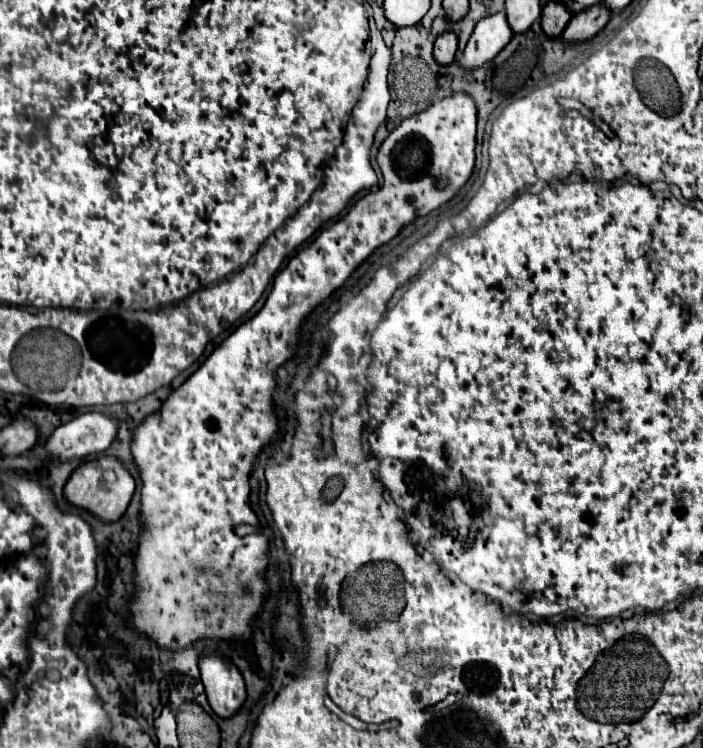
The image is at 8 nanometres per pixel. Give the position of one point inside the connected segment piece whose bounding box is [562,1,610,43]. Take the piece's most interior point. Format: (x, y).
(583, 25)

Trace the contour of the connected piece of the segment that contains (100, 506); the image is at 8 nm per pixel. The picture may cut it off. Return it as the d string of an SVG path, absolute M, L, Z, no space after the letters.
M100 457L100 459L80 465L64 487L64 495L70 503L90 509L94 515L98 515L100 519L106 519L106 521L114 521L124 515L134 491L136 491L134 477L124 467L124 463L118 461L116 457Z

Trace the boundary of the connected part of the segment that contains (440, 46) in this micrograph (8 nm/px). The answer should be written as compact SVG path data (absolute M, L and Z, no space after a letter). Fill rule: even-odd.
M446 31L438 35L436 45L434 45L434 59L442 65L448 65L454 61L454 53L458 49L458 37L452 31Z

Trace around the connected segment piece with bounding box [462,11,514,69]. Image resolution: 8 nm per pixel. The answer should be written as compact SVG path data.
M500 11L496 15L484 17L474 27L474 33L466 45L466 51L462 55L462 65L466 69L474 69L490 59L494 59L506 43L512 39L512 27L506 19L506 13Z

